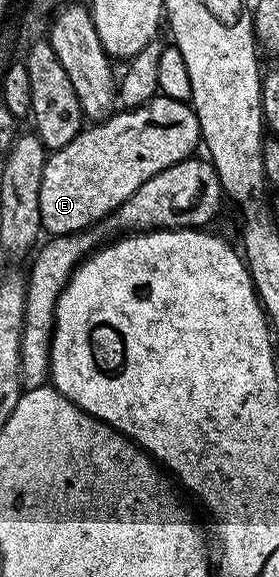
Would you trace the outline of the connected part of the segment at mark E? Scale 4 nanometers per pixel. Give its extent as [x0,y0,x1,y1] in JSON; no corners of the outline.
[38,93,201,237]

